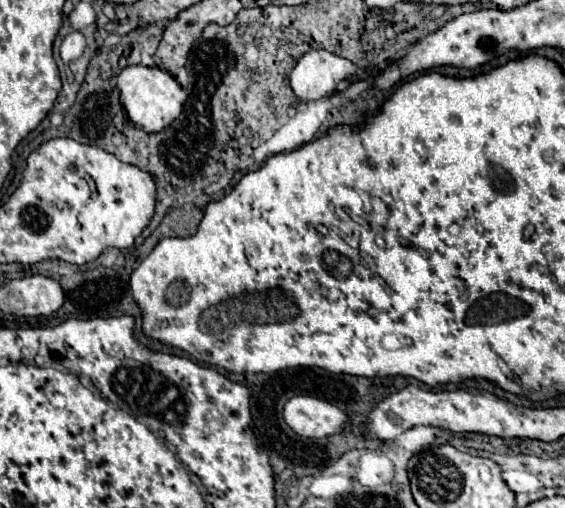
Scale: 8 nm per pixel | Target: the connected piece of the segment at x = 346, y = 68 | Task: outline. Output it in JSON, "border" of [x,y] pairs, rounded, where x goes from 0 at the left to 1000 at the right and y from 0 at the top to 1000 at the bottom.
{"border":[[[552,98],[538,106],[513,146],[513,169],[531,197],[559,197],[612,154],[641,150],[641,142],[612,114],[577,98]]]}

